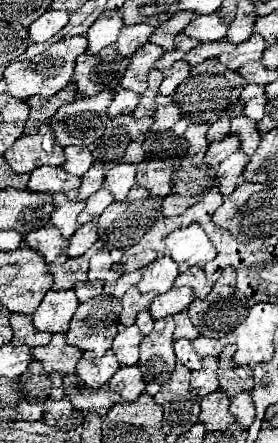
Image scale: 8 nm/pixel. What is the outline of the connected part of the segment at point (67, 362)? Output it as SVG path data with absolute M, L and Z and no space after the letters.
M53 334L51 342L47 346L37 346L31 350L33 358L39 360L45 368L45 372L53 374L71 374L75 372L75 364L81 358L81 350L73 348L65 342L65 334Z

